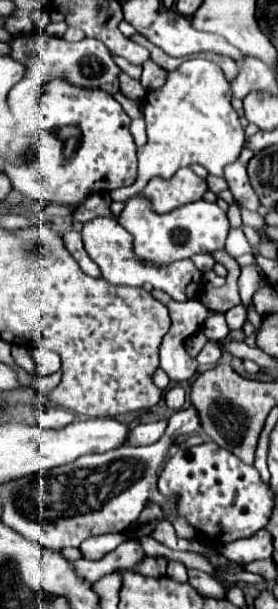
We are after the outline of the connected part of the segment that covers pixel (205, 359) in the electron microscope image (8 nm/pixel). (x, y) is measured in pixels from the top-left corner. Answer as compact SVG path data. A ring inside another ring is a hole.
M206 343L204 349L202 349L202 353L196 357L196 361L198 361L200 365L214 365L214 363L218 363L220 355L222 355L222 353L220 353L220 347L218 347L218 345Z

